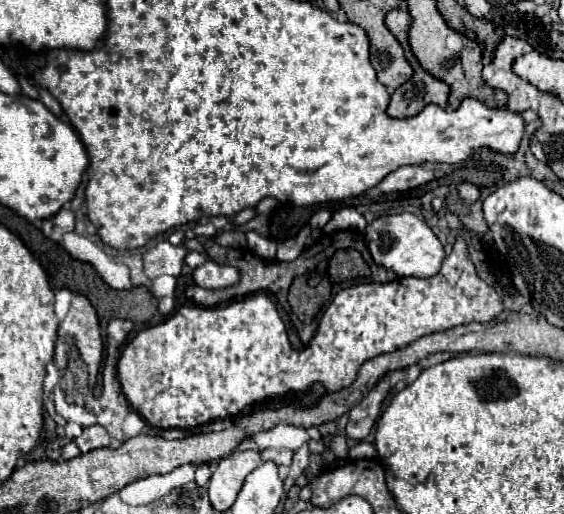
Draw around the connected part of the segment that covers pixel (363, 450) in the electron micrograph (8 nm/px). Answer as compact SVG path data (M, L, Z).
M360 441L358 445L350 447L348 455L350 455L350 459L370 459L370 457L376 457L376 449L374 449L374 445Z

